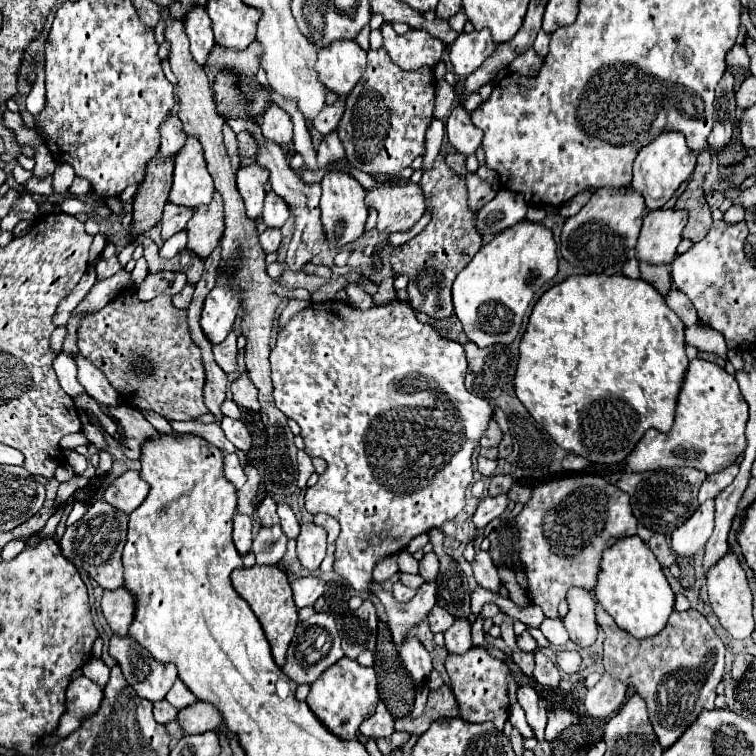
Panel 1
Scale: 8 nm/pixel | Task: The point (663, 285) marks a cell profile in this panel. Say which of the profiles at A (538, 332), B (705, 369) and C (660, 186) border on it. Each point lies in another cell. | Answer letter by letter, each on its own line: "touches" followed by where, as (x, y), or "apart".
A: touches (652, 286)
B: apart
C: apart

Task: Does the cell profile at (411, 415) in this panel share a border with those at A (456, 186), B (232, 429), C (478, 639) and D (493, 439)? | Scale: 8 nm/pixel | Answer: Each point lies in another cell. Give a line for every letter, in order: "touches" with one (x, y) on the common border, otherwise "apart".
A: touches (410, 306)
B: apart
C: apart
D: touches (483, 431)

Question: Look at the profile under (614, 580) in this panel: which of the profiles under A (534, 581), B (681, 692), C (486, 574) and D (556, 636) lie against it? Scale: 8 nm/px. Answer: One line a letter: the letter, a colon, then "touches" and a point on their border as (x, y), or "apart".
A: touches (603, 553)
B: touches (626, 630)
C: apart
D: apart

